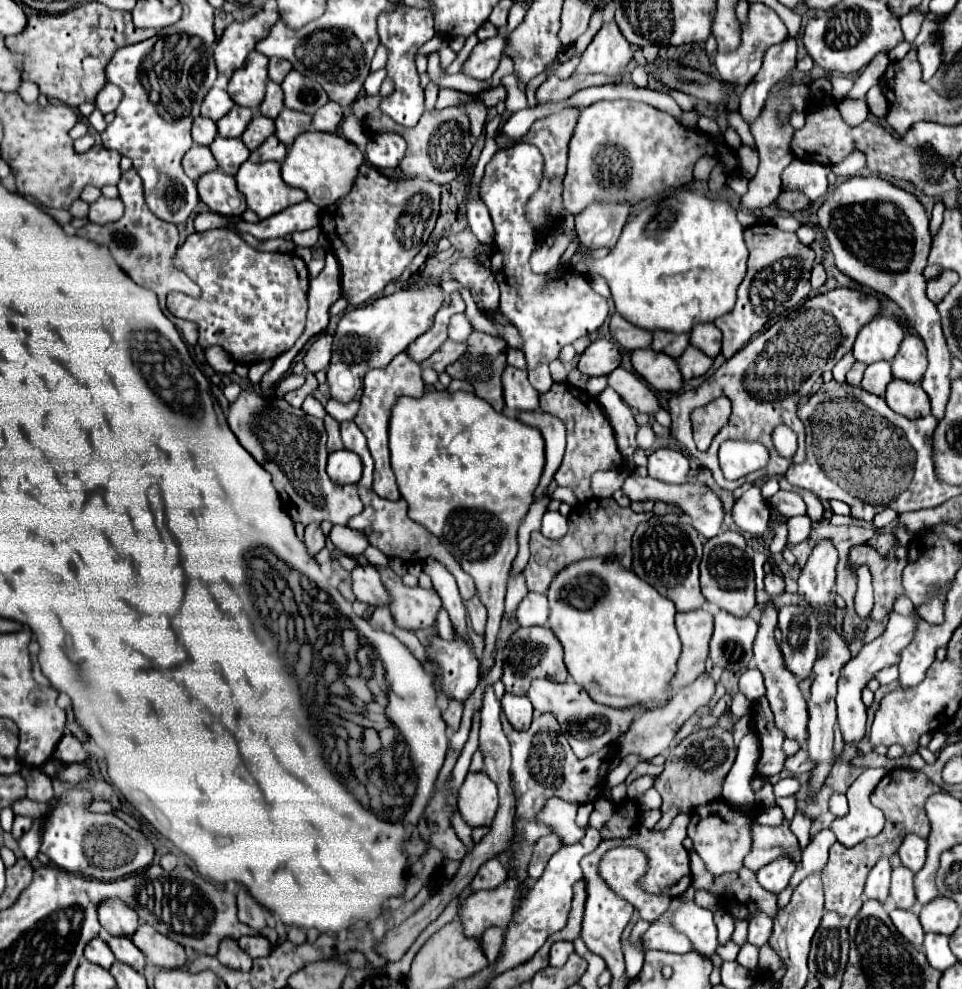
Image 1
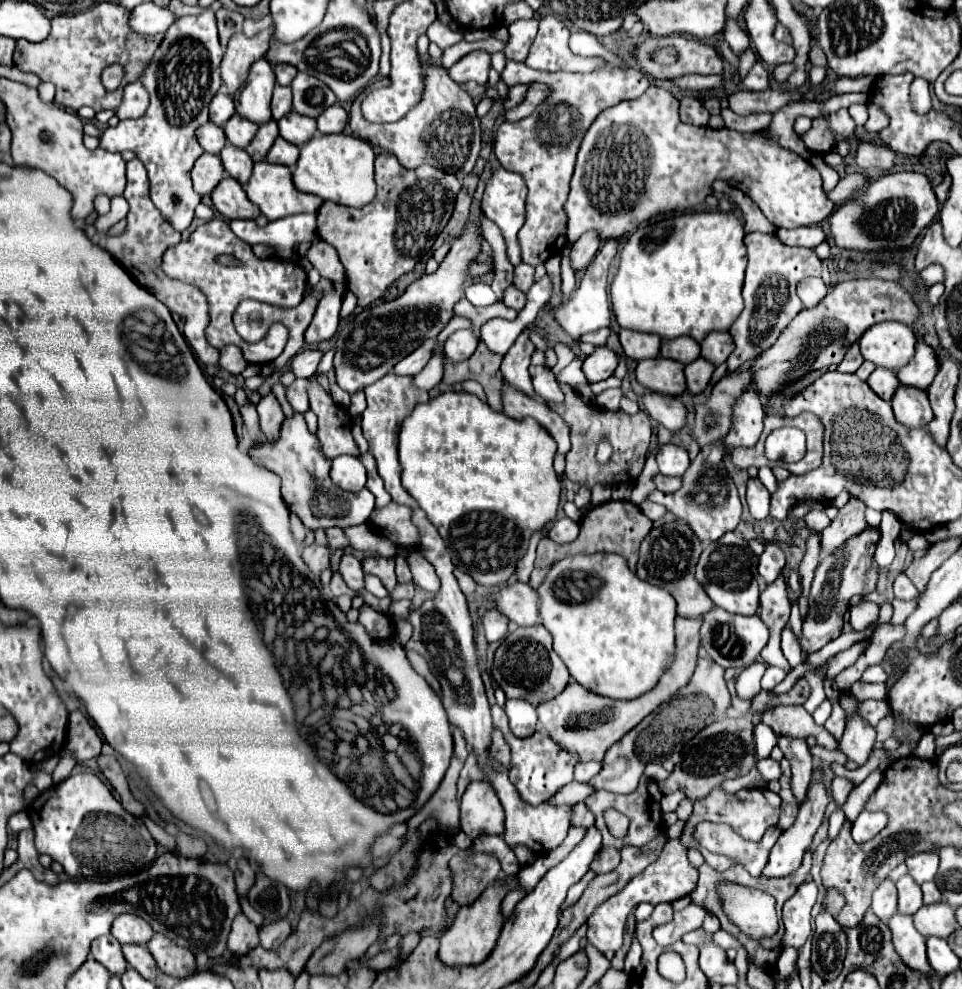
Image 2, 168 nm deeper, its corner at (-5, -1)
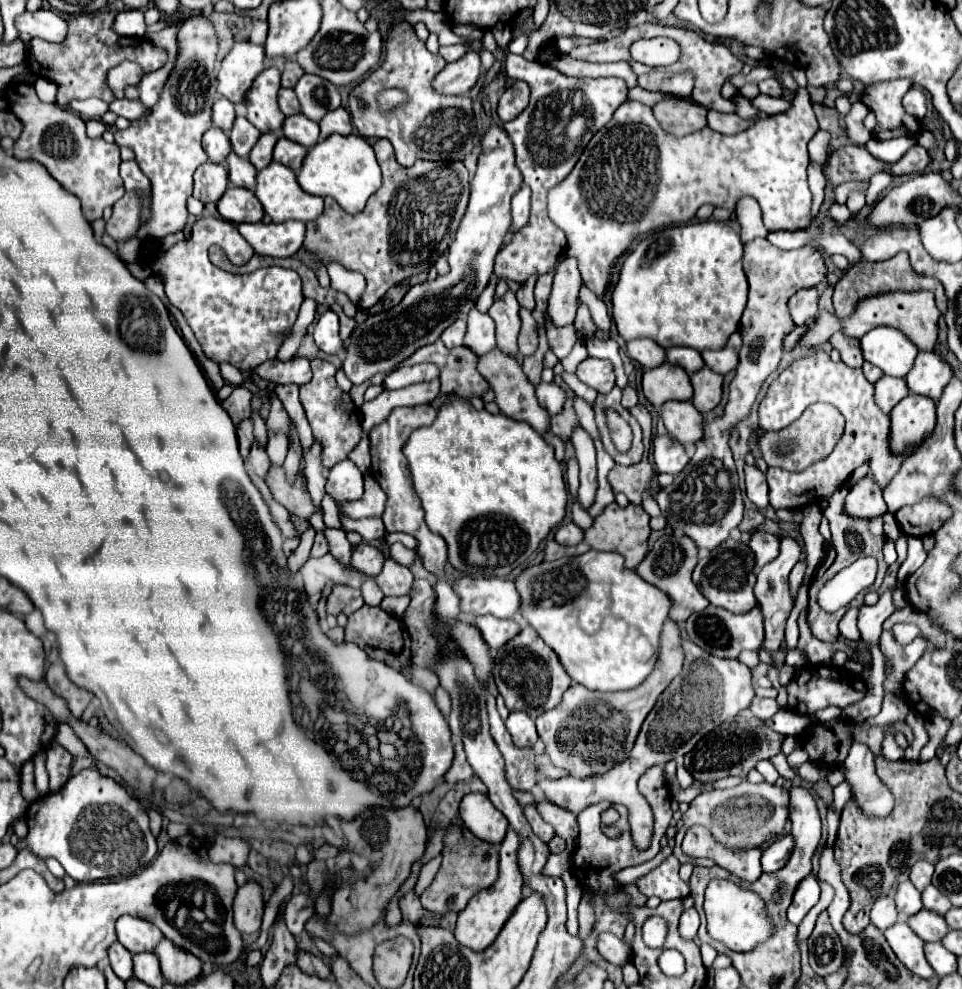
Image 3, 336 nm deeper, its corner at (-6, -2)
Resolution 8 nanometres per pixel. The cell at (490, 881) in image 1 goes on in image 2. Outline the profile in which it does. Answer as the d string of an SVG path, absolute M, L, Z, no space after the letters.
M474 853L466 859L454 857L450 865L454 871L454 889L450 897L460 905L474 903L474 899L478 899L488 883L496 881L502 871L498 859L486 853Z

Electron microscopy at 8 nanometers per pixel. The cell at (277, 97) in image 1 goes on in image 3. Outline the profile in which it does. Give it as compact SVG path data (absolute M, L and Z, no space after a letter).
M287 88L279 90L279 108L283 110L285 116L293 116L293 114L301 112L299 100L297 100L297 96L295 96L293 90L287 90Z

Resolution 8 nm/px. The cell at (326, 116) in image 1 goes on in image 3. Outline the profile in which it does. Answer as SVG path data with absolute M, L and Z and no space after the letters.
M337 108L331 110L323 116L323 120L319 122L321 126L321 138L329 138L331 134L351 134L353 132L353 124L351 124L351 116L345 108Z

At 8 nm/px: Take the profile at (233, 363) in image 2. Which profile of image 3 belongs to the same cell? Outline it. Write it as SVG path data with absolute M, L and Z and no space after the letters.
M295 356L293 360L281 362L281 360L267 360L255 370L263 380L273 384L307 384L311 380L311 366L309 358Z

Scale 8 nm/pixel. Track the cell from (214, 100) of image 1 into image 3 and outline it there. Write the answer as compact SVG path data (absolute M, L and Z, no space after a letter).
M221 98L219 102L213 104L213 124L217 128L221 128L225 134L229 134L231 128L233 128L233 120L235 120L235 106L233 106L233 102Z

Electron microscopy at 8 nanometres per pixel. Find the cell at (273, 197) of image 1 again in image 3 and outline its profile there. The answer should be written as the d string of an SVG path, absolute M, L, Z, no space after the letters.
M271 162L267 168L257 172L255 196L259 198L259 202L263 204L265 214L269 214L273 222L287 222L287 220L311 222L311 220L319 218L321 212L323 212L323 198L303 192L301 186L297 184L295 172L287 166L283 166L283 164L279 164L279 162Z

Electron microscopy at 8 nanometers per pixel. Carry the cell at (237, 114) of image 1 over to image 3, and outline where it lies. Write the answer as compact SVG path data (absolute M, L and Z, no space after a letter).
M239 114L235 118L233 130L231 130L231 146L233 146L233 152L237 156L247 158L249 152L251 152L251 148L259 140L259 136L261 136L261 132L243 114Z

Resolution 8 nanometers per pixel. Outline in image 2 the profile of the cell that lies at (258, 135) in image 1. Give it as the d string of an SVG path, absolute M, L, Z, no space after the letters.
M268 121L268 123L262 123L256 137L250 141L250 145L246 147L248 155L252 157L252 161L262 161L266 157L266 153L270 151L272 143L276 141L278 137L278 125L276 121Z

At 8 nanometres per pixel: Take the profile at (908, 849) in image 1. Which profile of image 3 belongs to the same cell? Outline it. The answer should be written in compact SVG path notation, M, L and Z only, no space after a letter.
M919 862L911 868L911 882L921 892L931 884L931 876L933 876L933 866L929 862Z

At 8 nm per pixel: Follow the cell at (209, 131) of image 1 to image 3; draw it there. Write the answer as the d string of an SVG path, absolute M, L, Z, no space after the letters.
M209 128L203 136L203 150L207 152L209 160L215 164L225 162L227 154L231 152L231 144L229 138L225 136L225 132L219 132L219 128Z

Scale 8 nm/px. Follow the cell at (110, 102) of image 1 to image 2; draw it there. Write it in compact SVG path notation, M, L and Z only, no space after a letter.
M140 81L128 83L124 87L124 95L122 95L122 103L116 109L116 117L118 119L138 119L146 113L148 109L148 95L146 89L142 87Z

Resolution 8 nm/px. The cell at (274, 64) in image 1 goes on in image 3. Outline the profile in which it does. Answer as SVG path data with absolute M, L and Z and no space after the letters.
M287 60L285 62L285 70L281 74L281 86L283 88L293 88L303 74L305 74L305 70L295 60Z

